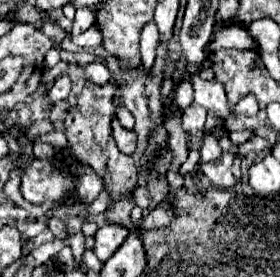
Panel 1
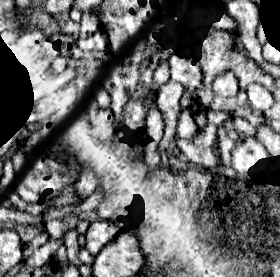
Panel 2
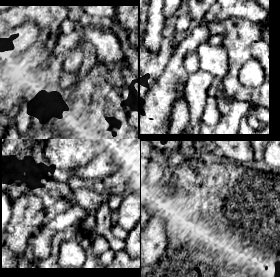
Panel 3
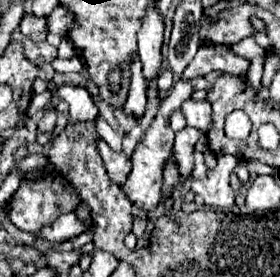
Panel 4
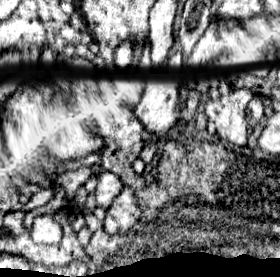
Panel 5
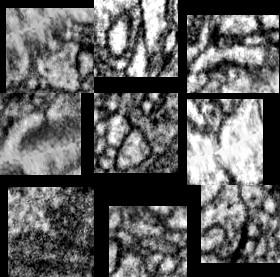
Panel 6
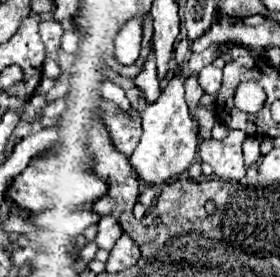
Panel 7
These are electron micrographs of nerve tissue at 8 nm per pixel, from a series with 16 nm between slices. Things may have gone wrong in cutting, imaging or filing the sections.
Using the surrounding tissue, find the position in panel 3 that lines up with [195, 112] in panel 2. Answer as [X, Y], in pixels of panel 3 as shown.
[221, 102]

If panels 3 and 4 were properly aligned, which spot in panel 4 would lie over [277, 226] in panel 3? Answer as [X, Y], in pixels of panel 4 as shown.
[263, 268]

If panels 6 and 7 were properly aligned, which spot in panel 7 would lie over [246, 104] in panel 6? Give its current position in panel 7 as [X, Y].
[172, 89]

